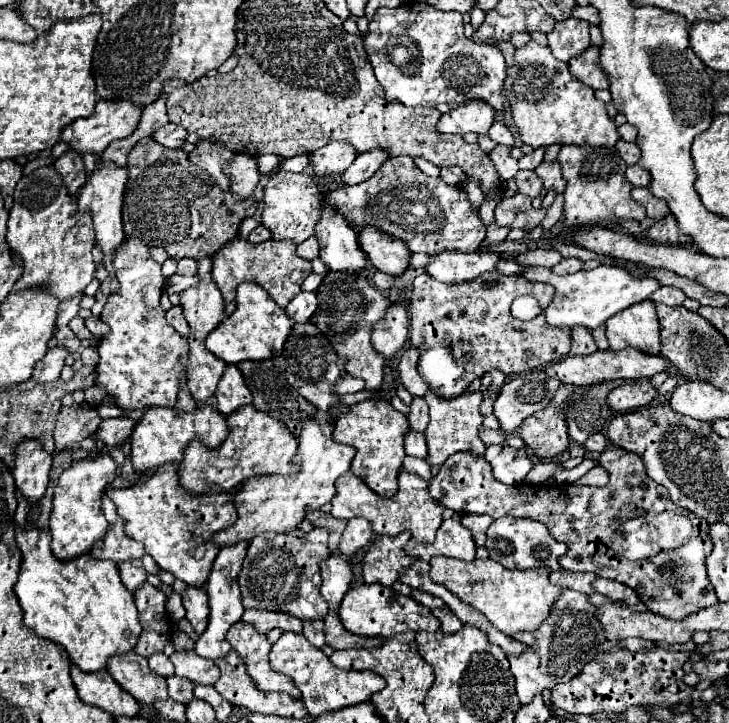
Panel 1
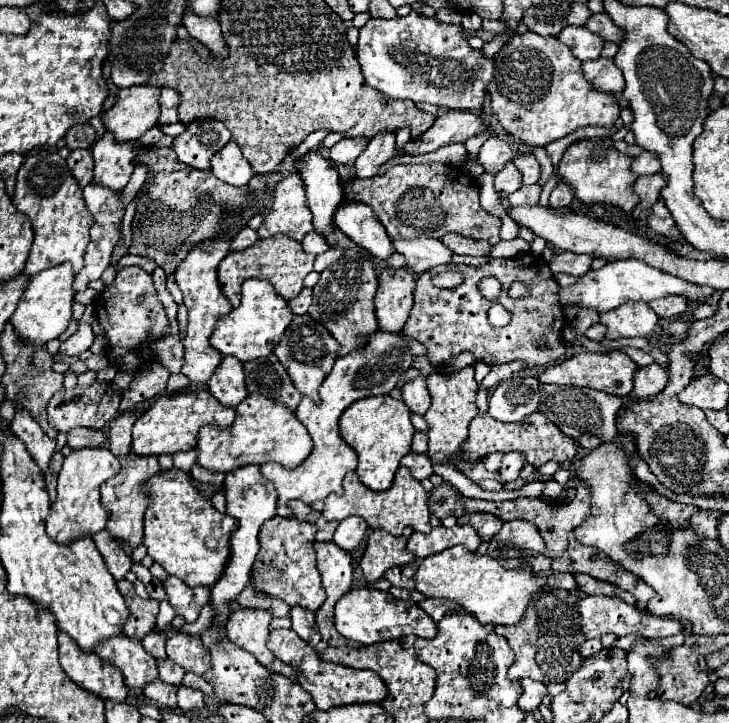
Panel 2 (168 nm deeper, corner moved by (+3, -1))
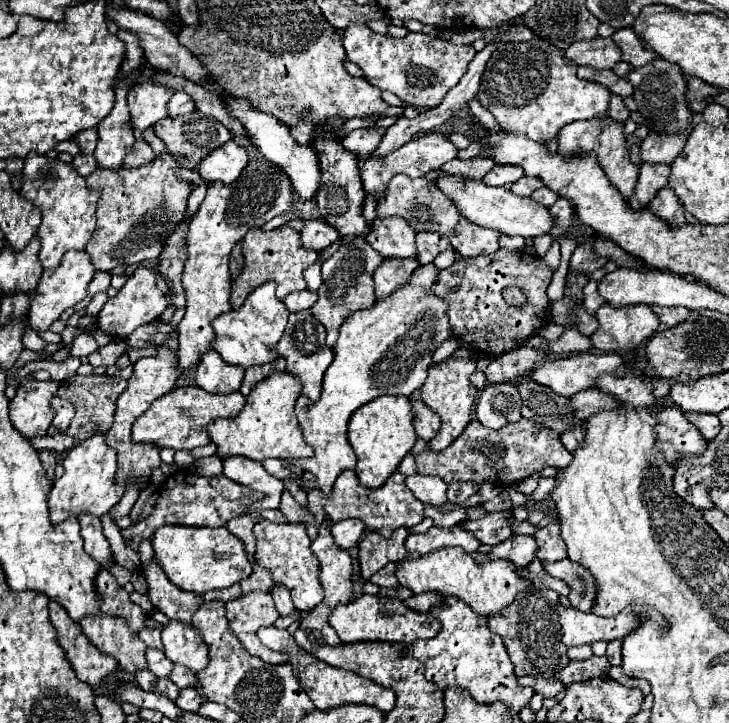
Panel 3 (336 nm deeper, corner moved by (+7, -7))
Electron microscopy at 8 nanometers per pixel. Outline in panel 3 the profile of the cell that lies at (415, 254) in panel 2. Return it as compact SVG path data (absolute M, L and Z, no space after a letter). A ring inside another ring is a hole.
M402 216L376 218L366 242L384 258L416 258L414 228Z

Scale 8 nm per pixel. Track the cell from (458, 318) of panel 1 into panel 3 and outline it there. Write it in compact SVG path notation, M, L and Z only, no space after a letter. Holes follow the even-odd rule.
M498 250L488 256L474 256L474 258L462 258L460 262L454 262L450 268L442 270L438 276L438 286L436 290L440 292L440 298L446 298L450 308L448 308L448 318L452 324L452 338L456 338L464 348L480 350L492 356L510 352L512 348L518 348L522 340L528 340L532 334L536 334L538 328L542 328L548 322L548 296L546 288L552 282L552 268L536 254L530 252L508 252L508 250ZM506 286L518 286L522 292L526 292L526 304L516 308L510 306L502 298L502 288Z

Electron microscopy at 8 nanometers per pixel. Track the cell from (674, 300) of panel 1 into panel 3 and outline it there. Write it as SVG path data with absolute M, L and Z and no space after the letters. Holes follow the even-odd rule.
M652 306L652 310L656 312L656 316L660 318L660 322L664 326L674 326L680 324L688 318L690 310L688 308L664 308L664 306Z

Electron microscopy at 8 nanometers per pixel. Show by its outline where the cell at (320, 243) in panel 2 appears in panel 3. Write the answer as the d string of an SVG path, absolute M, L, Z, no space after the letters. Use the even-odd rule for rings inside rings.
M304 220L304 228L300 234L304 248L314 252L322 252L324 248L340 240L340 232L330 224L326 224L324 220Z

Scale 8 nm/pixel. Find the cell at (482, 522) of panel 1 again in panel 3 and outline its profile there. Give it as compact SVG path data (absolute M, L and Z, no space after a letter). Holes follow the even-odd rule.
M512 510L492 512L492 514L478 518L478 520L466 520L462 524L462 528L472 532L482 544L496 546L496 544L500 544L512 536L512 526L510 526L512 516L514 516Z

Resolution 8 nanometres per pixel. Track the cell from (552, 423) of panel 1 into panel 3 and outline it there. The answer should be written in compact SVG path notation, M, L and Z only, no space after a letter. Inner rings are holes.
M472 420L462 436L458 436L446 450L434 452L426 448L420 456L416 456L418 474L440 476L446 484L452 482L490 482L494 486L512 486L546 466L566 468L572 462L572 454L562 446L556 432L534 422L534 420L518 420L502 426L500 430L484 428L478 420Z

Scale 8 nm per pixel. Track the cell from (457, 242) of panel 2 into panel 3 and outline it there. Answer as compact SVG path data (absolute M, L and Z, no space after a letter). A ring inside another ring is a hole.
M418 232L416 234L416 250L418 250L418 262L420 264L432 262L448 246L450 246L448 238L440 236L436 232Z

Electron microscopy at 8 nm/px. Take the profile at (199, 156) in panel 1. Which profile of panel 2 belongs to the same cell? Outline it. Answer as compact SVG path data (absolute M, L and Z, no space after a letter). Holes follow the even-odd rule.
M200 120L186 126L186 130L176 136L174 150L180 158L180 162L198 168L198 170L210 170L210 158L226 146L230 140L230 130L222 126L222 122L216 120Z

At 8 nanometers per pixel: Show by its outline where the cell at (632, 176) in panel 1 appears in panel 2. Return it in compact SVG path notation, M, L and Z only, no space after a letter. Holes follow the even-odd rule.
M642 152L638 158L632 160L632 168L630 168L636 176L650 176L650 174L656 174L660 172L660 162L654 154L648 154L648 152Z

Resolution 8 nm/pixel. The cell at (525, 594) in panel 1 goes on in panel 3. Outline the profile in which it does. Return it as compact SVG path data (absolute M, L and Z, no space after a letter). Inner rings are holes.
M440 548L418 560L406 558L398 564L396 578L402 586L410 588L414 594L420 592L438 592L446 596L456 596L464 600L476 614L488 616L488 612L500 612L508 604L512 604L514 596L528 588L528 580L516 572L516 566L508 560L488 560L486 554L480 552L464 552L462 548Z

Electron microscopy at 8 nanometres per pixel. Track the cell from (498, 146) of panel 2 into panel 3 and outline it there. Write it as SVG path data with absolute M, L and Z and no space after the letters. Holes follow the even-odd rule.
M494 166L482 180L488 186L504 186L508 182L520 180L522 176L524 176L524 172L520 172L520 168L516 168L516 166Z

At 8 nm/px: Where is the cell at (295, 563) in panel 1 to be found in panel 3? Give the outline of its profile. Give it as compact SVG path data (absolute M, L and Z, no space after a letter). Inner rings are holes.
M258 520L254 526L256 536L256 560L272 572L274 582L284 584L294 600L294 606L300 612L310 612L314 606L318 606L324 598L322 584L318 580L320 574L320 562L310 550L310 538L306 534L304 524L274 524L268 520Z

